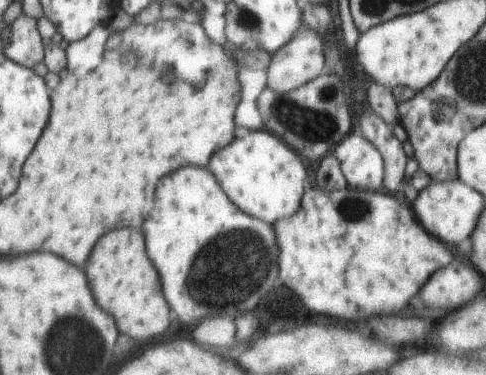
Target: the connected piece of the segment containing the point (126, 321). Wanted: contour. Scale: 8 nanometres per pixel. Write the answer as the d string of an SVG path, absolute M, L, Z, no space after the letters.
M116 229L100 239L100 247L92 251L92 259L83 265L88 289L94 303L116 323L116 329L138 341L158 337L168 329L168 305L160 289L158 274L148 257L143 235L136 229Z

